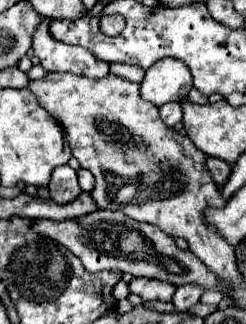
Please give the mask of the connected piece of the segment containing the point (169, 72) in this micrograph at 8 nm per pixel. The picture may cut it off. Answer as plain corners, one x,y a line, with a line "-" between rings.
161,59
147,69
141,83
141,97
153,105
181,101
193,87
191,71
179,59

